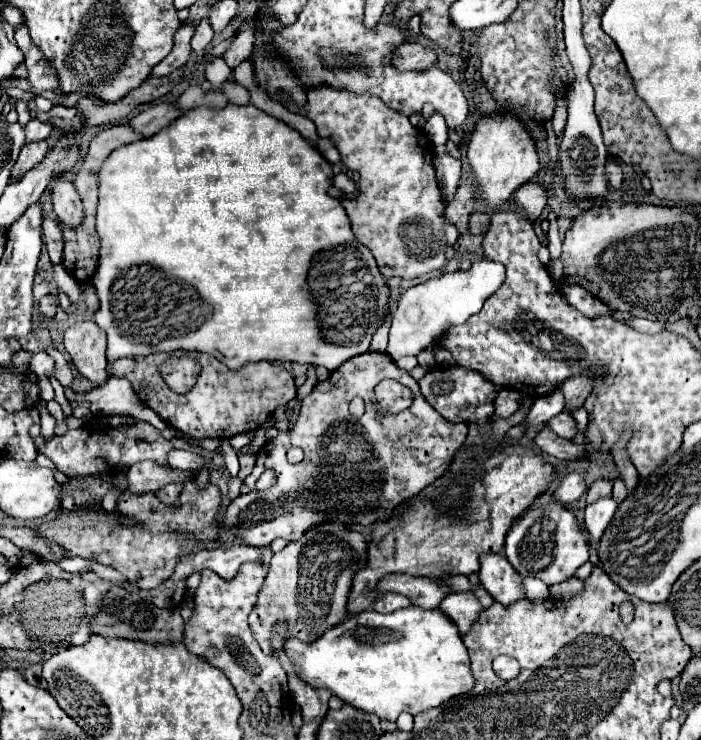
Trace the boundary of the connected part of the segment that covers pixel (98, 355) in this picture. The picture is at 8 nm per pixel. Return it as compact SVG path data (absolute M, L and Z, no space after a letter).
M93 320L79 322L65 332L65 350L73 358L75 368L99 386L107 380L105 348L105 332Z

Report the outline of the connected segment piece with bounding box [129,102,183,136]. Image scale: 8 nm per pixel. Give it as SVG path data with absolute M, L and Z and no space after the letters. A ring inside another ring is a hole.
M155 104L149 106L147 110L143 110L139 116L135 116L129 124L133 126L135 132L141 132L145 136L153 136L157 134L161 128L169 126L173 120L177 120L183 114L181 108L177 108L175 104Z

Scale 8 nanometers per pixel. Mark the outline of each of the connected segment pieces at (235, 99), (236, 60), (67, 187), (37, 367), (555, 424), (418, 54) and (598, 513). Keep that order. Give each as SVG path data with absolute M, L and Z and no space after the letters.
M225 82L225 84L223 84L223 90L225 90L227 98L229 98L233 104L251 104L251 96L249 96L247 88L243 88L241 84Z
M243 28L239 34L235 34L231 38L231 46L223 54L223 60L227 62L229 68L251 58L251 54L253 54L253 40L255 40L255 30L249 30L249 28Z
M61 176L49 184L51 200L59 222L67 228L77 228L83 222L83 202L73 186L73 182L65 182Z
M35 352L33 360L31 360L33 372L37 372L37 376L47 376L53 378L53 370L55 370L55 360L45 354L45 352Z
M569 412L557 414L553 420L547 422L547 426L549 426L555 434L559 434L561 438L573 440L573 438L577 436L577 424L575 424L575 420L573 420L573 416L571 416Z
M417 42L401 44L399 48L395 48L395 52L391 56L393 68L397 68L401 72L405 72L405 70L415 70L415 72L427 70L435 64L435 60L437 58L435 58L433 50L427 50Z
M599 498L597 502L585 506L585 528L589 530L593 542L599 542L615 510L617 510L617 502L613 498Z

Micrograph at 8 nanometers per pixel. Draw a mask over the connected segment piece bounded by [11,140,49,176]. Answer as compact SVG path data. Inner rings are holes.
M41 140L41 142L31 142L31 144L25 144L19 158L17 158L17 164L13 166L13 176L23 176L27 170L35 168L43 158L45 154L49 152L49 142L47 140Z

